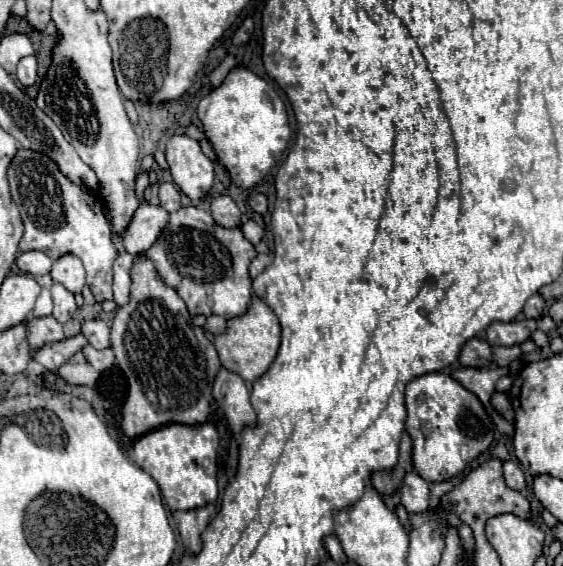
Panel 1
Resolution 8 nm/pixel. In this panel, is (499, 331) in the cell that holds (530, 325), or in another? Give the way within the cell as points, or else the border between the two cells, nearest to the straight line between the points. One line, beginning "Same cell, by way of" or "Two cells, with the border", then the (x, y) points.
Same cell, by way of (514, 328)

